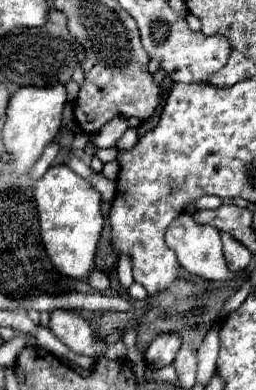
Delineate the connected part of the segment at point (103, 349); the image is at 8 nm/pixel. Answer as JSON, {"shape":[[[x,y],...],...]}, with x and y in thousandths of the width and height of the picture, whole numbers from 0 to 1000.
{"shape":[[[242,792],[203,797],[195,849],[273,900],[289,900],[305,910],[344,910],[359,921],[383,921],[383,915],[484,921],[484,910],[492,910],[492,890],[469,874],[445,885],[422,885],[406,874],[375,874],[344,823],[297,803],[281,803],[281,797],[242,797]]]}

